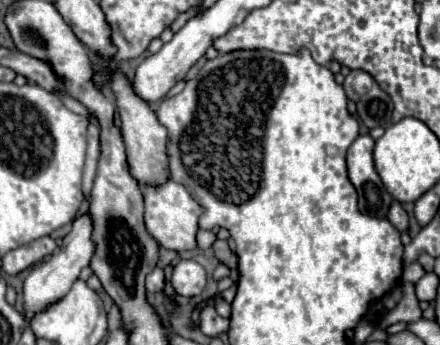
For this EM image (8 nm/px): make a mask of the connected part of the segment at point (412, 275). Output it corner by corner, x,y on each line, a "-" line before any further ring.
412,262
410,266
406,266
404,268
404,272
402,272
402,282
404,284
416,284
420,278
424,276
424,270
422,270
422,266
418,264
418,262

